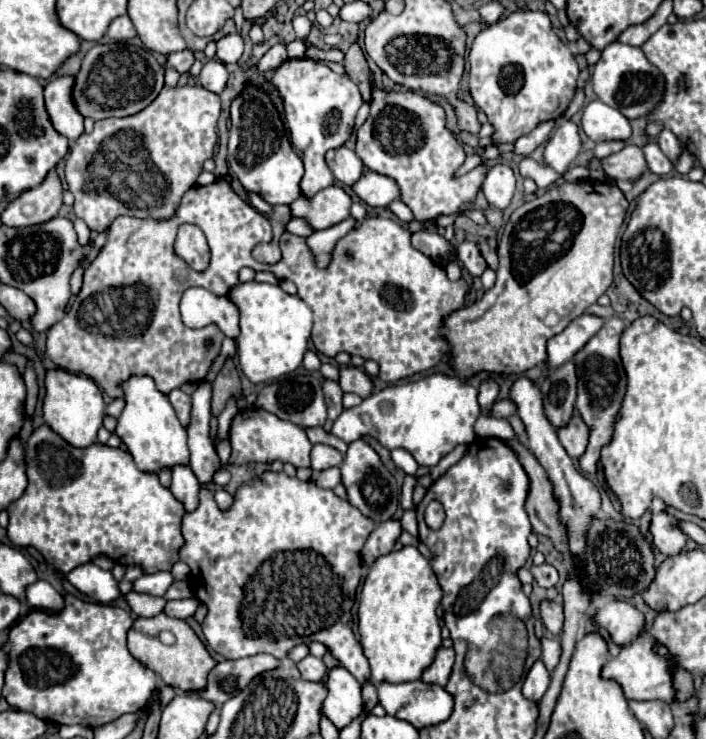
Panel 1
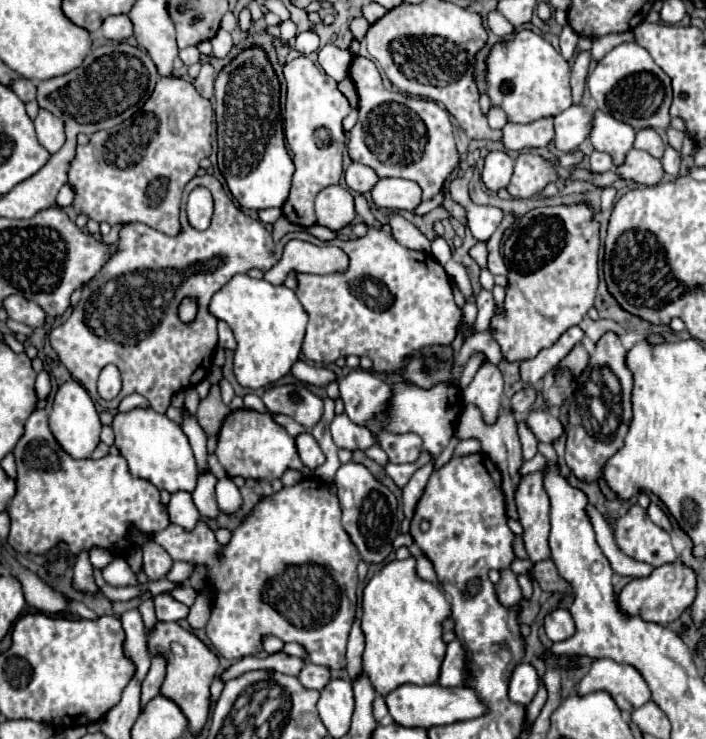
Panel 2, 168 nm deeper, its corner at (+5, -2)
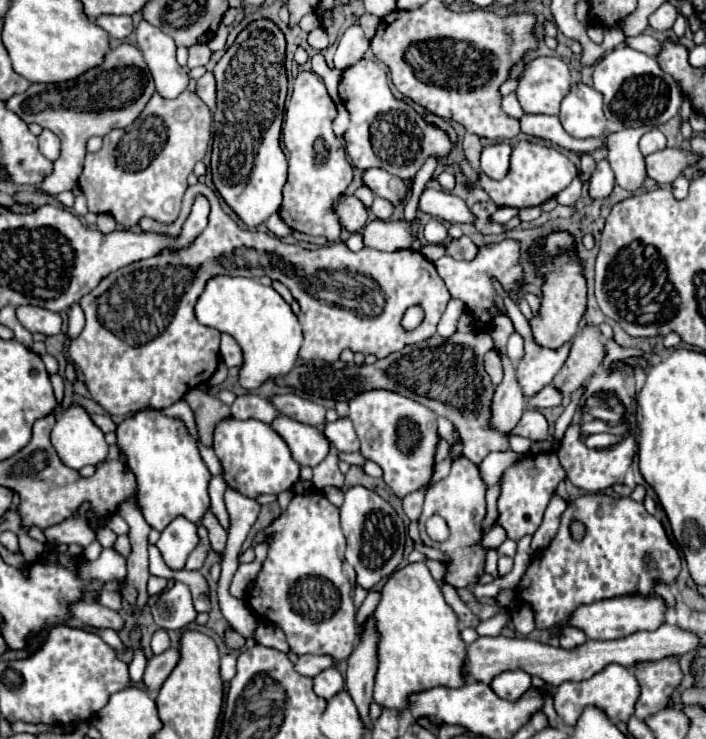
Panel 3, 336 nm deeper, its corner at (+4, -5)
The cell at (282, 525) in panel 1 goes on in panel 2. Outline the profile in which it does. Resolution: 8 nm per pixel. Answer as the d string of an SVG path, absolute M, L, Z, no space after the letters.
M304 478L294 486L284 486L280 492L262 498L246 516L246 520L234 528L228 544L220 544L214 530L204 520L198 520L194 532L170 524L166 530L154 534L172 560L204 566L208 582L212 584L212 614L206 624L206 636L212 646L228 660L238 660L250 654L262 652L262 638L276 636L282 642L298 642L306 648L310 662L326 668L346 668L346 642L348 632L356 616L356 588L358 588L358 548L350 540L350 534L342 528L342 510L338 498L328 486L314 478Z

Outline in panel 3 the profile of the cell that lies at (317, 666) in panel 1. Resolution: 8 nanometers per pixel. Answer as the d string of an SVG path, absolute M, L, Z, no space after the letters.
M329 667L325 669L323 673L319 673L317 677L313 677L315 681L315 693L323 699L333 699L339 691L345 689L345 681L341 677L341 673L335 669L335 667Z

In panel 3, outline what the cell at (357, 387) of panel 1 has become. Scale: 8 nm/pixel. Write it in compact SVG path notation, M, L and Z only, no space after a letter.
M385 389L359 393L349 401L349 409L349 419L361 441L361 455L383 469L383 481L399 499L429 483L439 443L437 415L431 409Z

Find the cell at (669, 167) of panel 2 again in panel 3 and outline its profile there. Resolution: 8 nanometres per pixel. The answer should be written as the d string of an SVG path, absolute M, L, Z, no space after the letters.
M681 175L681 177L677 177L677 179L671 183L671 187L673 187L675 199L685 199L685 197L687 197L687 191L689 191L689 181L687 181L685 175Z

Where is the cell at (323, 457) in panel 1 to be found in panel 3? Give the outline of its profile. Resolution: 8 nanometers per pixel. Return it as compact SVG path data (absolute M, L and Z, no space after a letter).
M279 415L271 421L271 427L281 435L281 439L291 449L293 459L299 465L315 467L319 465L327 453L329 453L329 441L323 437L323 433L317 427L299 423L291 417Z

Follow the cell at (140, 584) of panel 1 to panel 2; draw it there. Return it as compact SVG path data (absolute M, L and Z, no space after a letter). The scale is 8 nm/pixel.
M116 558L114 562L110 562L104 570L102 570L102 576L104 580L110 584L110 586L136 586L138 580L136 580L136 574L130 572L130 566L126 564L124 558Z

